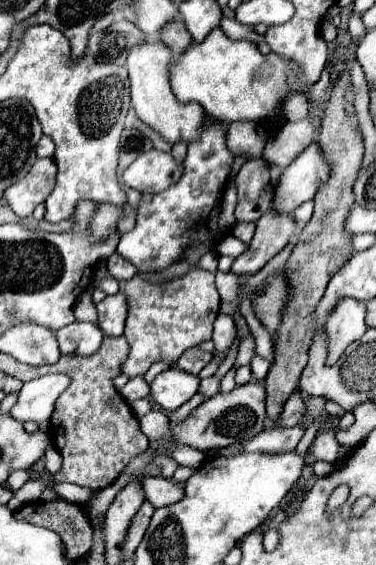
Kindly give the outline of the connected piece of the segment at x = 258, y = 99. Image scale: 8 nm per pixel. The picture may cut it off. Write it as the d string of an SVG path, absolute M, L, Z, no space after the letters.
M213 28L203 42L191 42L189 48L185 50L185 54L177 56L171 62L169 76L171 76L171 88L181 102L193 100L193 102L201 104L203 110L207 114L211 114L215 120L223 120L225 124L231 124L235 120L253 120L253 122L269 124L269 122L281 122L277 116L279 104L291 92L285 82L289 70L297 72L297 66L285 62L281 56L273 52L263 55L259 52L257 44L253 44L249 40L231 40L223 34L221 28Z

